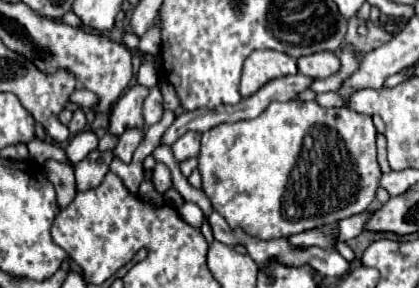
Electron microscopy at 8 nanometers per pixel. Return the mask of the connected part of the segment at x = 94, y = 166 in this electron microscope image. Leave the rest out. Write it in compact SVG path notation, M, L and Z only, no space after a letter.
M91 151L83 161L75 165L75 179L77 179L77 191L87 191L99 187L99 183L105 179L109 171L109 163L113 159L111 151Z

